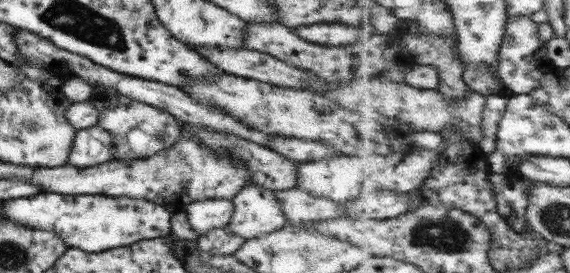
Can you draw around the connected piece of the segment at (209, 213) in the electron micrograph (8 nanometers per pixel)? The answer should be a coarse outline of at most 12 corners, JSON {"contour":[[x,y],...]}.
{"contour":[[230,200],[190,203],[183,211],[191,230],[204,235],[226,226]]}

